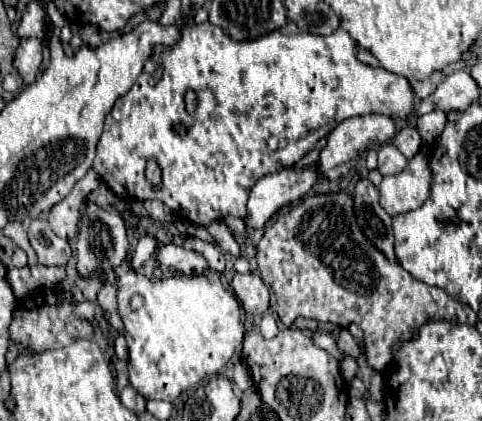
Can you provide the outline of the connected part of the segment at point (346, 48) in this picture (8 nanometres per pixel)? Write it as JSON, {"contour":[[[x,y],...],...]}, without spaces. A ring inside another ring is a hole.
{"contour":[[[208,21],[202,23],[202,25],[194,25],[194,23],[188,23],[182,33],[180,33],[180,39],[170,45],[170,47],[160,47],[158,53],[152,53],[152,57],[144,63],[144,69],[140,73],[140,79],[136,81],[136,85],[132,85],[130,93],[122,95],[122,99],[116,101],[116,105],[112,107],[112,111],[106,115],[106,123],[104,123],[104,133],[100,137],[100,143],[98,143],[98,149],[96,149],[96,159],[94,159],[94,171],[102,177],[102,181],[118,195],[118,197],[124,197],[124,199],[130,199],[130,197],[136,197],[136,199],[158,199],[162,203],[166,203],[174,213],[178,213],[180,217],[196,223],[196,225],[210,225],[212,221],[218,221],[218,219],[224,219],[226,215],[236,215],[236,217],[244,217],[246,215],[246,201],[248,201],[248,193],[250,189],[254,187],[254,183],[264,177],[264,175],[270,175],[270,173],[278,173],[280,169],[288,167],[288,165],[294,165],[300,161],[300,157],[304,157],[312,147],[314,147],[314,133],[316,133],[316,143],[320,137],[324,137],[326,133],[330,133],[330,129],[334,125],[342,122],[344,119],[354,117],[354,115],[366,115],[366,113],[384,113],[384,115],[390,115],[390,117],[400,117],[400,119],[408,119],[408,115],[412,113],[414,109],[414,89],[410,85],[410,81],[402,75],[394,75],[382,67],[370,67],[370,65],[364,65],[362,61],[358,61],[356,57],[358,53],[358,45],[356,41],[344,31],[344,29],[338,29],[336,33],[332,35],[326,35],[326,37],[320,37],[320,35],[310,35],[310,33],[302,33],[292,21],[288,25],[282,27],[282,31],[274,31],[266,37],[260,37],[258,41],[230,41],[230,37],[226,37],[222,33],[222,29],[210,25]],[[186,89],[192,89],[196,91],[198,95],[198,109],[194,115],[186,113],[184,109],[184,93]],[[174,125],[182,125],[186,127],[186,135],[178,135],[172,127]],[[148,159],[154,159],[160,169],[162,169],[162,175],[166,175],[166,185],[162,185],[160,189],[152,189],[148,185],[148,179],[144,175],[144,169],[146,169],[146,161]]]}

